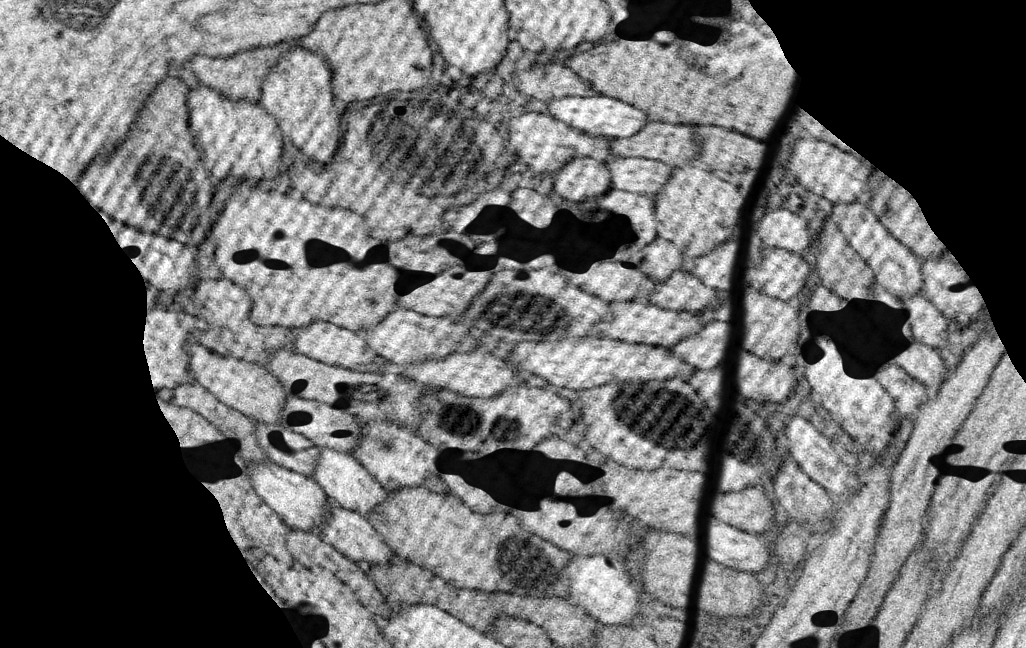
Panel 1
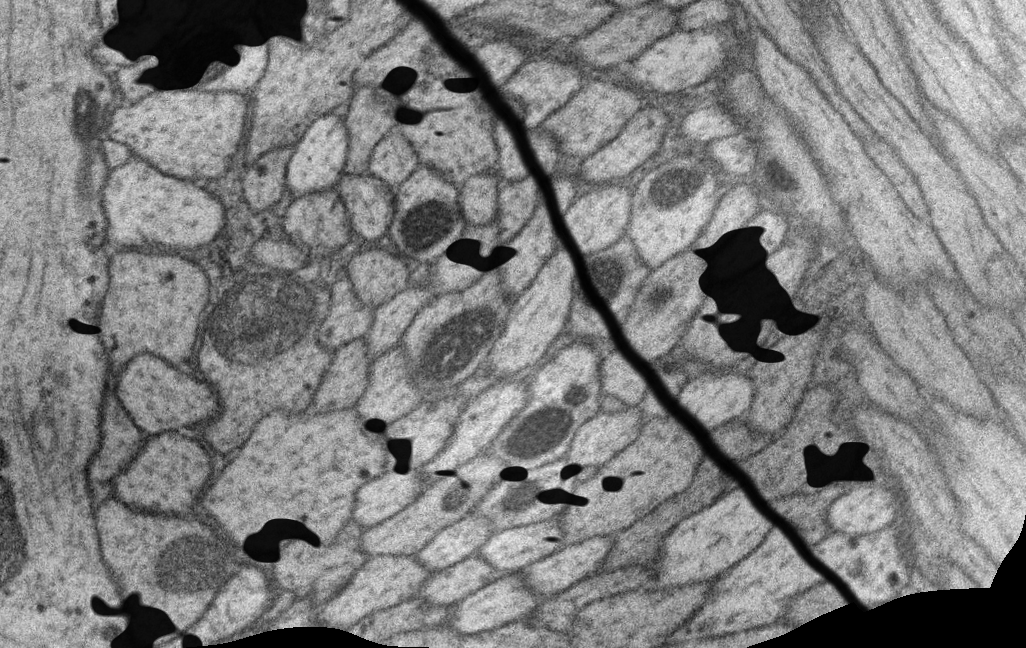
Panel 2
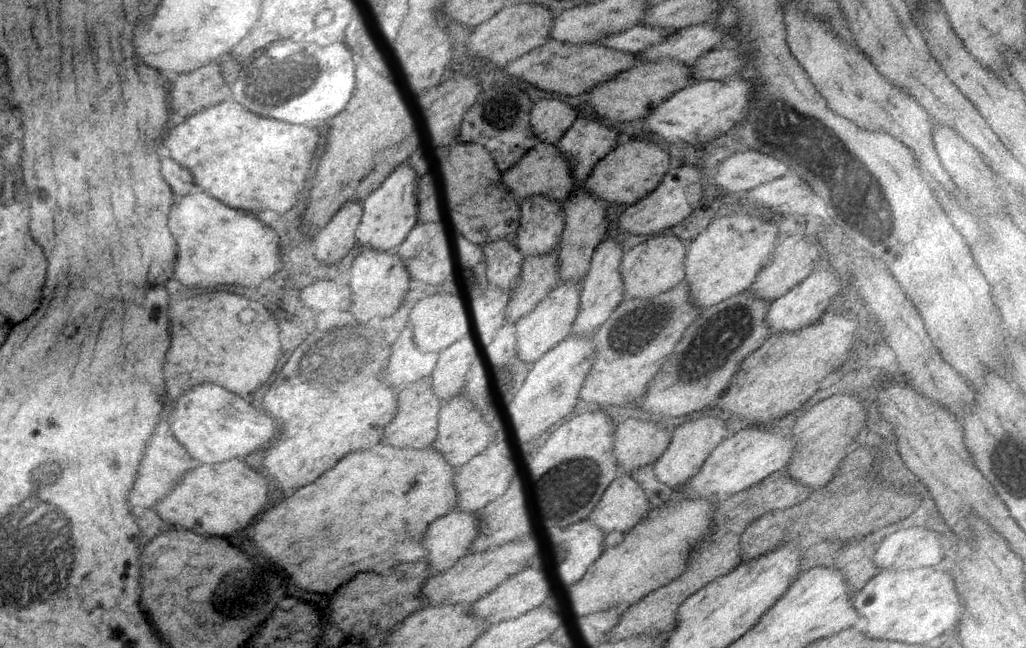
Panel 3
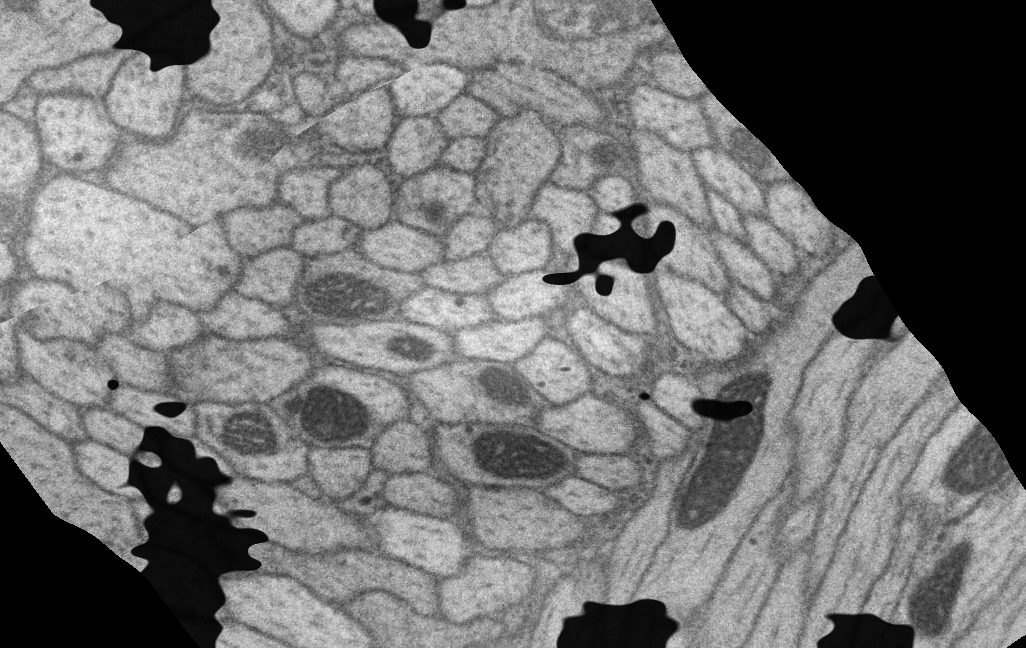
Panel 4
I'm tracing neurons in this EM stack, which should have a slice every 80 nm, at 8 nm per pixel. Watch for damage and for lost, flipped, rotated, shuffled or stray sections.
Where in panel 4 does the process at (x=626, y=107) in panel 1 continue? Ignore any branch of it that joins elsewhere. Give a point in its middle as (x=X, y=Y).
(x=429, y=88)

